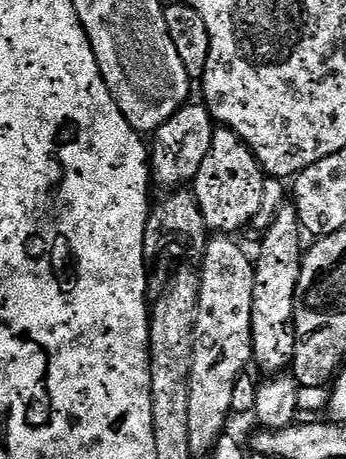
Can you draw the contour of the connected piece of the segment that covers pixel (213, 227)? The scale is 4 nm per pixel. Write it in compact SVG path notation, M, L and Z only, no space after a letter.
M217 127L212 133L210 154L198 166L194 181L194 195L209 233L234 234L246 227L264 208L264 180L266 173L246 142L229 128Z

